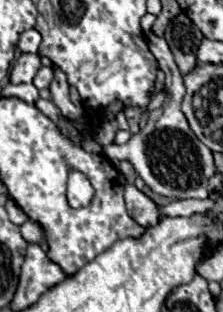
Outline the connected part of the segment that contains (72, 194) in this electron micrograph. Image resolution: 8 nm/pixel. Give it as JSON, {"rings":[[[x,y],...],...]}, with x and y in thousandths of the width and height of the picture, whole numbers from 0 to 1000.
{"rings":[[[314,548],[314,567],[305,567],[305,651],[314,651],[314,663],[377,663],[413,644],[413,631],[422,631],[422,606],[395,587],[395,574],[350,548]]]}

